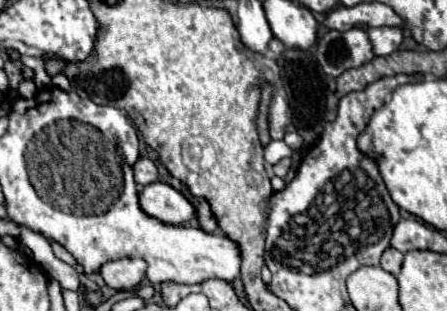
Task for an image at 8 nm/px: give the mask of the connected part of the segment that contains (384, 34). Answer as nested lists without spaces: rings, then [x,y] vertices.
[[[367,28],[371,46],[375,56],[389,56],[391,52],[395,52],[403,40],[403,32],[401,28]]]

